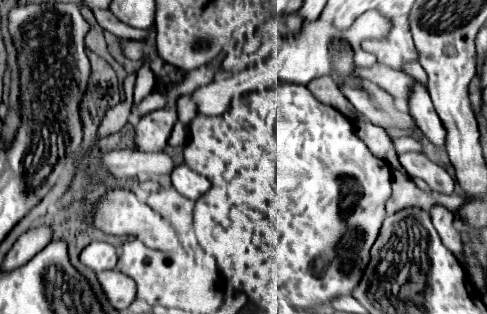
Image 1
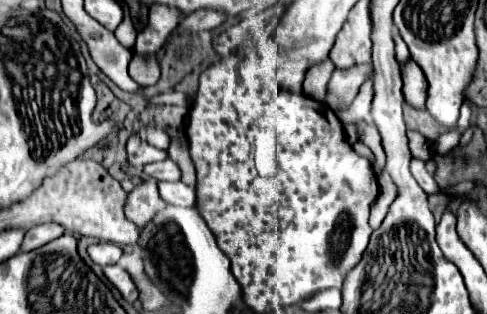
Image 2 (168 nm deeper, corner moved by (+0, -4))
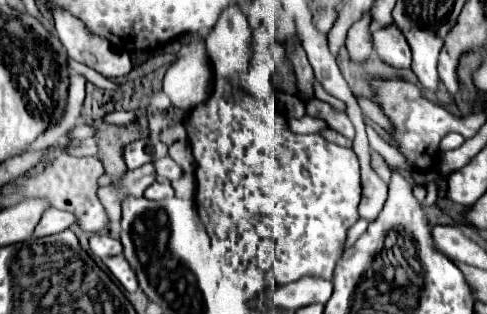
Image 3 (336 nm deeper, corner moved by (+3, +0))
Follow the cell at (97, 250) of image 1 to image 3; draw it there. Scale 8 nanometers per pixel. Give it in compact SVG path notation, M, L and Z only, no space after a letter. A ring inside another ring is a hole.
M93 234L89 238L89 244L91 244L93 254L97 254L99 258L115 256L115 254L121 254L123 252L121 242L115 240L115 238L111 238L111 236L105 236L105 234Z

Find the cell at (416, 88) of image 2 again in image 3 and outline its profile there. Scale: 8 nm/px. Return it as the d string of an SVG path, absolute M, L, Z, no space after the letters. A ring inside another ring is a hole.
M395 24L373 32L373 48L385 64L395 68L411 68L411 48Z

